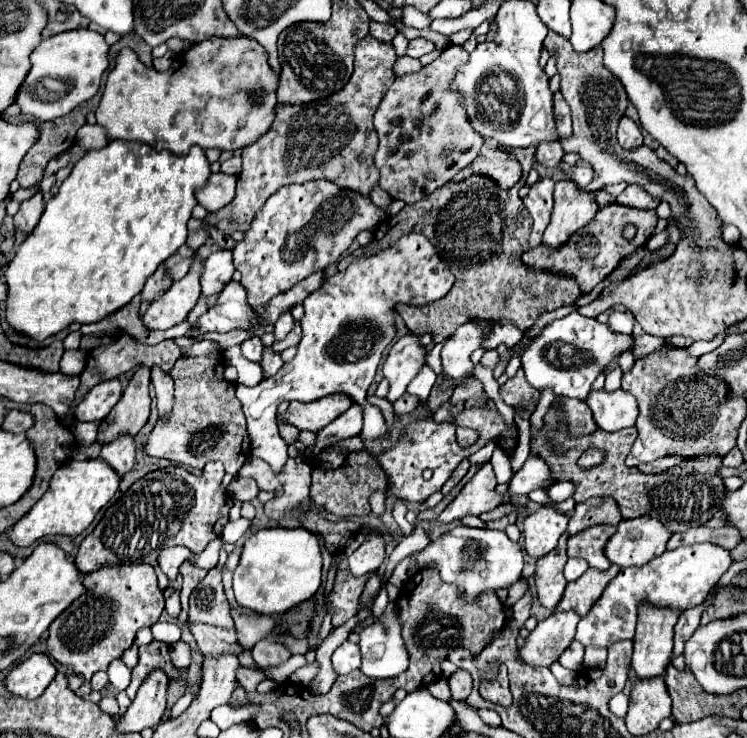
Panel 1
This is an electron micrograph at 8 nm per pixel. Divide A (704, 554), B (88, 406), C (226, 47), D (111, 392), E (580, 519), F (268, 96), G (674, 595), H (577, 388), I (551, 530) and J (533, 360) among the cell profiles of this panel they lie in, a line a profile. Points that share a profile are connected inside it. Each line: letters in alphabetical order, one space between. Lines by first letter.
A G
B D
C F
E
H J
I

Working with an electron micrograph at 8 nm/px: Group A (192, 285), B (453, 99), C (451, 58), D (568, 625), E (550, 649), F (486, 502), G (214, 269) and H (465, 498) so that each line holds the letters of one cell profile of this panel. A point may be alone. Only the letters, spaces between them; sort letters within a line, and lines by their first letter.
A
B C
D E
F H
G

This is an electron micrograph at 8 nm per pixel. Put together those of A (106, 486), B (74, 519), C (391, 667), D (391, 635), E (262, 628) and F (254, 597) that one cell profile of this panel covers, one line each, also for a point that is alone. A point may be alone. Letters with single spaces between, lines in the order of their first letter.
A B
C D
E
F

